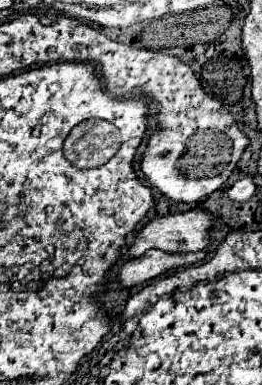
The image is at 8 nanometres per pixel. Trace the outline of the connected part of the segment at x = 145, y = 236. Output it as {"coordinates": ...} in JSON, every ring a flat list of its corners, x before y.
{"coordinates":[[185,212,185,214,171,214,171,216,159,216,151,222,147,222,135,236,133,244,129,246,127,254,129,258,143,256,149,248,159,248,169,254,191,254,199,252,209,242,209,230,211,230,211,216,205,212]]}

